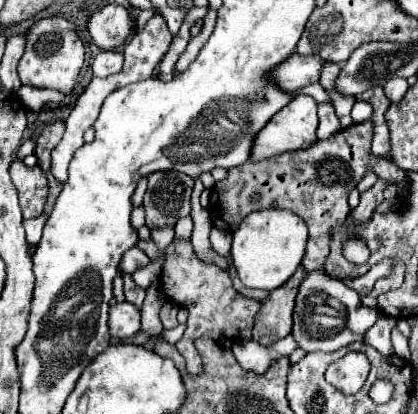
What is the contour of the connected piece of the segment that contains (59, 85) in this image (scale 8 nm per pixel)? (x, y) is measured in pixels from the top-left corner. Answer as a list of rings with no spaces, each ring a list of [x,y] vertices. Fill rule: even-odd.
[[[61,16],[43,18],[35,22],[27,32],[27,46],[25,54],[19,60],[17,72],[23,84],[37,88],[53,88],[63,94],[69,94],[77,82],[83,60],[85,60],[85,48],[75,32],[75,24],[71,24]]]

